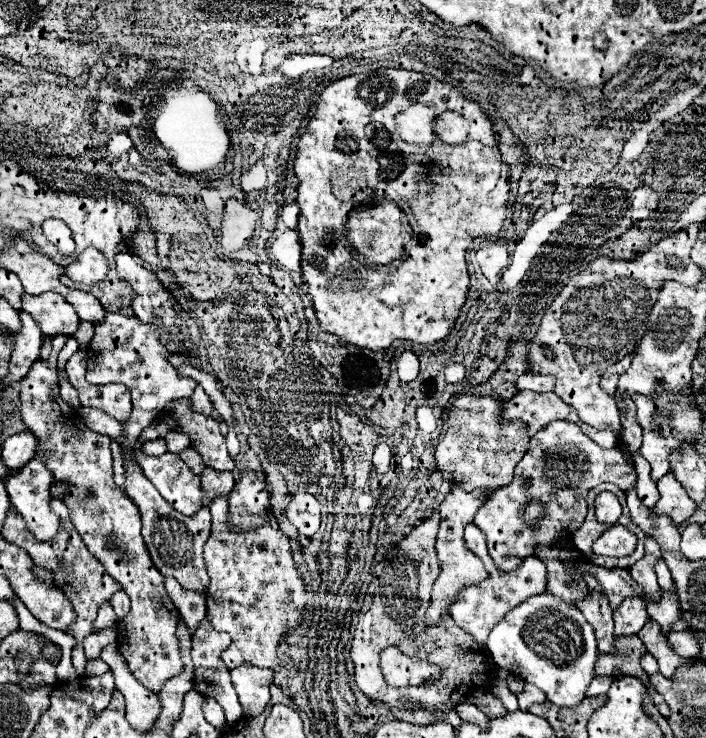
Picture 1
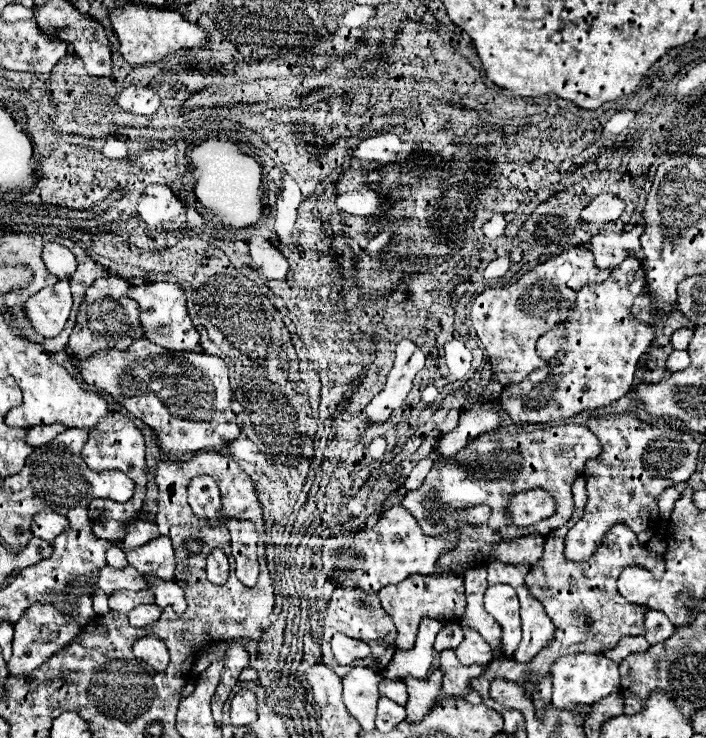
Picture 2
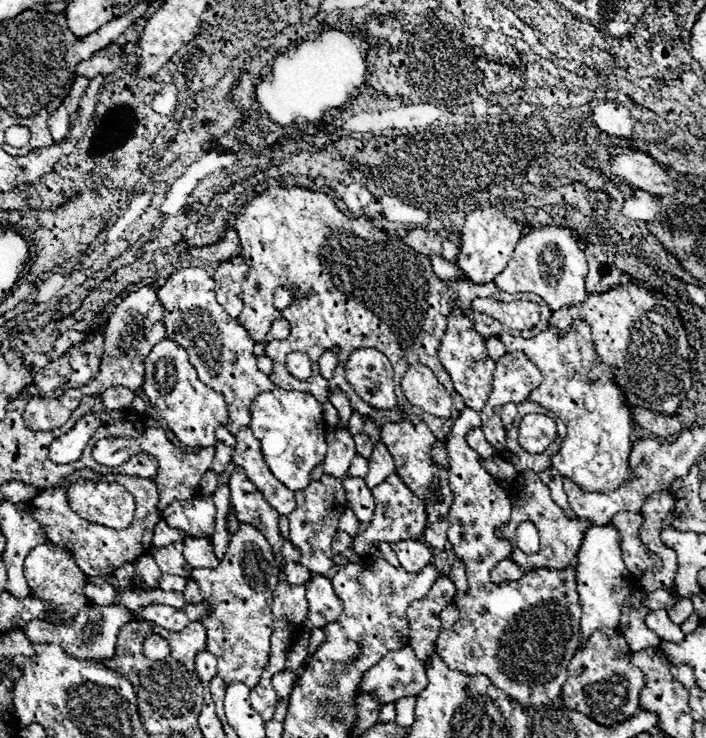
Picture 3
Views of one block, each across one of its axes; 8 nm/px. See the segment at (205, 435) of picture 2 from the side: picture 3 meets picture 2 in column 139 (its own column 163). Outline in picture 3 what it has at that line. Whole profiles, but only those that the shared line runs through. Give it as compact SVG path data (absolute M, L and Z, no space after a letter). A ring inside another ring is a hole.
M162 340L144 358L144 368L146 374L142 392L154 406L154 410L166 420L168 428L176 434L176 438L186 446L214 446L216 428L220 424L228 424L228 404L220 392L204 386L198 380L194 366L190 366L188 352L172 340Z

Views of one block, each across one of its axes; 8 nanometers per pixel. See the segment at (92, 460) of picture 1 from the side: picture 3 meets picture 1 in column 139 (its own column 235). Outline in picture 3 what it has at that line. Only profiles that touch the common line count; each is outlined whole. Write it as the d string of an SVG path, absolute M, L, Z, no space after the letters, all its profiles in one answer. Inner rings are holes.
M232 508L228 510L228 516L226 516L226 530L228 530L228 548L226 548L224 558L220 560L220 566L216 569L193 569L190 576L200 584L202 598L214 606L214 612L210 614L210 618L204 618L202 624L208 630L206 650L210 650L218 658L220 678L226 684L240 680L248 688L254 688L260 680L262 668L266 666L266 662L270 658L270 636L274 632L272 594L274 594L276 584L280 582L280 572L276 568L274 552L272 552L266 536L252 524L240 524Z

